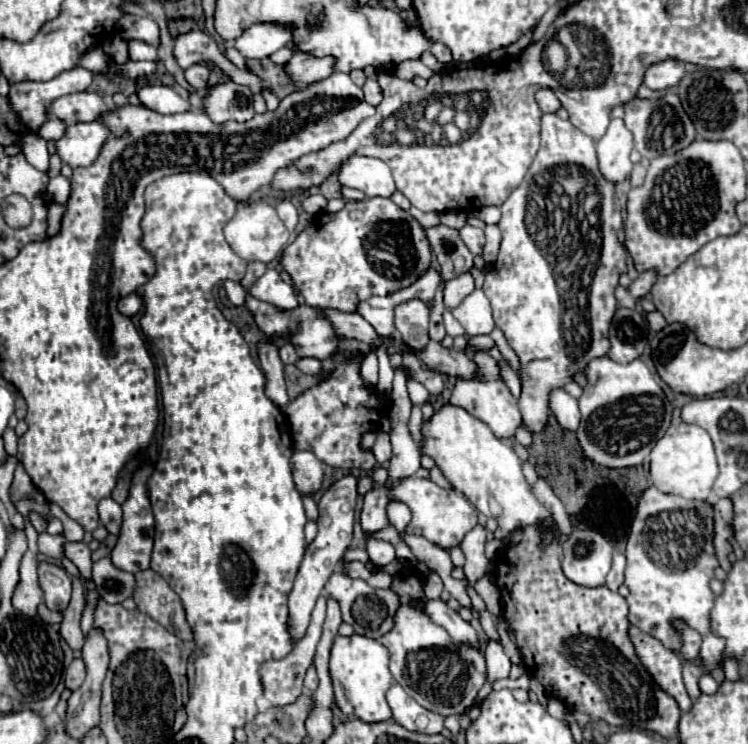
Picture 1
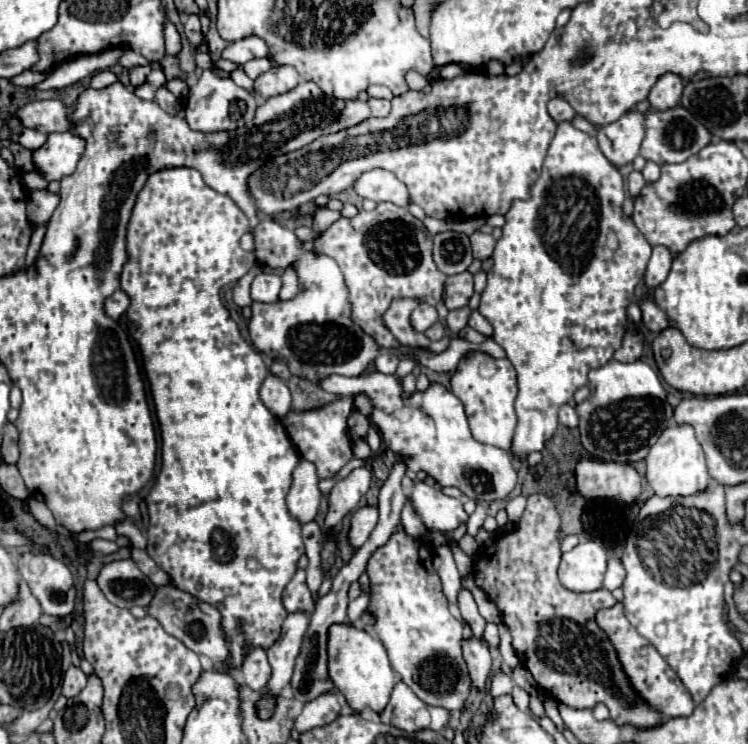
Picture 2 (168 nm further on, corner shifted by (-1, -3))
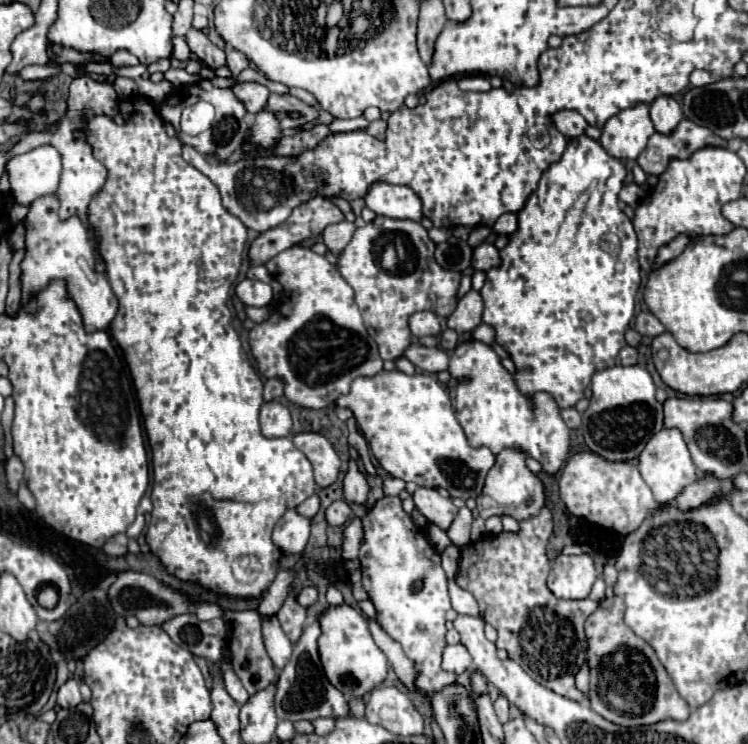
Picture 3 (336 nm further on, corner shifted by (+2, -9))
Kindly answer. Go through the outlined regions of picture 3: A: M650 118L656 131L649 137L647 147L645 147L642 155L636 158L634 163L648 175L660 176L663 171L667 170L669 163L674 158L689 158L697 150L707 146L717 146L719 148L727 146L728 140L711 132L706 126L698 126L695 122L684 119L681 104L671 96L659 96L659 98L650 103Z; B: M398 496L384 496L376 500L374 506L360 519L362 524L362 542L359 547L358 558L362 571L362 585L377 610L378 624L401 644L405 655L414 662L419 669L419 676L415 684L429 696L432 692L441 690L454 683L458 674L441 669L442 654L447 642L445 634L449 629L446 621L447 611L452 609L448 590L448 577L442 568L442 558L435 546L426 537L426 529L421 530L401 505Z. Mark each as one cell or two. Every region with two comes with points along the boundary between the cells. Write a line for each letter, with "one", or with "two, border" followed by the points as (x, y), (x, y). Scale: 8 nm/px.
A: two, border (683, 119), (668, 134), (655, 131)
B: one

